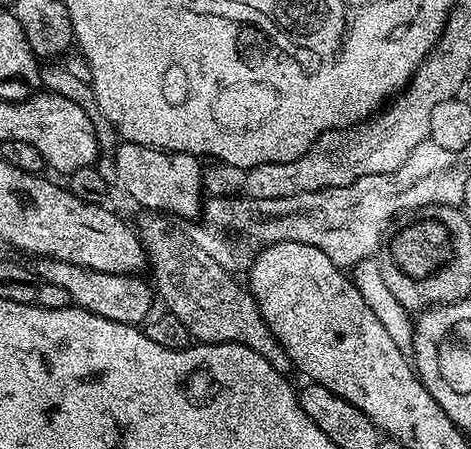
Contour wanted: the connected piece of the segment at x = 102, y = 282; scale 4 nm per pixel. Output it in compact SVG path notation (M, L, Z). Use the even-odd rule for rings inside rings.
M43 259L38 264L37 277L40 282L69 291L74 304L85 311L93 311L93 315L101 315L105 319L113 319L117 323L133 326L146 322L152 316L151 304L156 304L157 297L152 286L147 281L147 285L142 281L144 279L142 276L93 271L89 267L54 259Z

